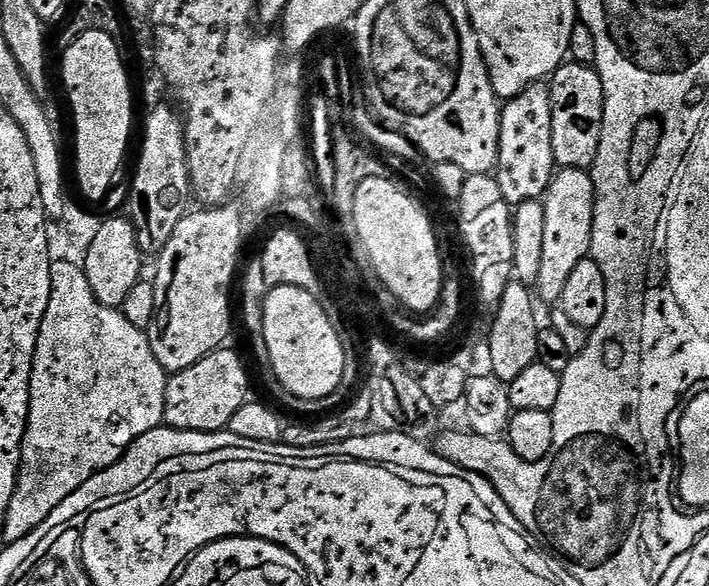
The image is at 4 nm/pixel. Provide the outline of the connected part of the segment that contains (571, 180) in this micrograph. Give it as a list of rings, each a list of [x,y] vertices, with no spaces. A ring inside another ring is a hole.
[[[560,168],[552,177],[548,191],[542,197],[546,210],[546,235],[542,237],[542,270],[534,285],[541,301],[555,305],[578,262],[589,259],[592,251],[592,231],[596,213],[596,181],[591,171],[582,168]]]

